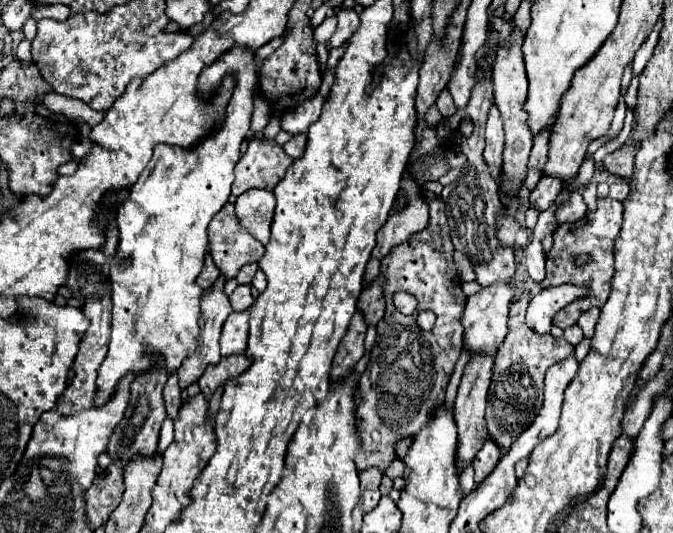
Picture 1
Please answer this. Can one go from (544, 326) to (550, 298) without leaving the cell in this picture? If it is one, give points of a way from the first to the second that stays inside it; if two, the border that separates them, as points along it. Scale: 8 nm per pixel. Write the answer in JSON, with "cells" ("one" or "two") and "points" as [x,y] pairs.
{"cells":"one","points":[[542,324]]}

